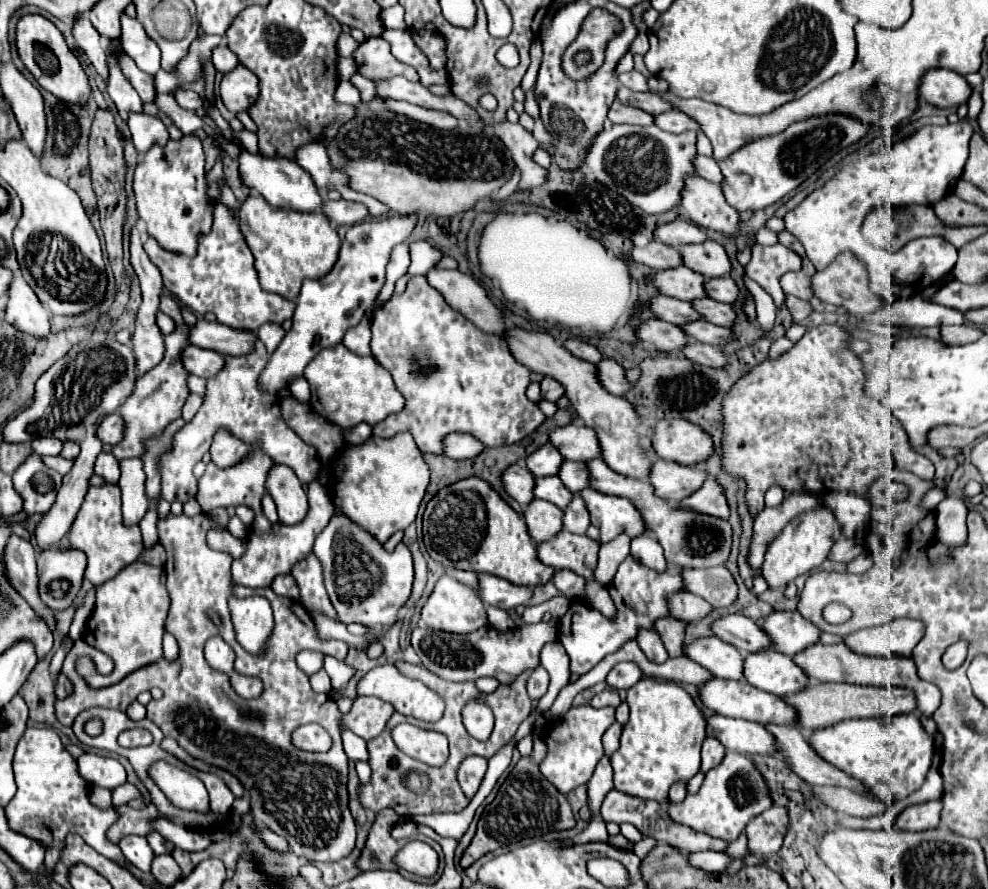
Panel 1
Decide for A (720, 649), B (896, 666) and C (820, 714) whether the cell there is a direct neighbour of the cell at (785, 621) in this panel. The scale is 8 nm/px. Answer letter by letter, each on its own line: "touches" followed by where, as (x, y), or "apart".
A: apart
B: touches (806, 648)
C: apart

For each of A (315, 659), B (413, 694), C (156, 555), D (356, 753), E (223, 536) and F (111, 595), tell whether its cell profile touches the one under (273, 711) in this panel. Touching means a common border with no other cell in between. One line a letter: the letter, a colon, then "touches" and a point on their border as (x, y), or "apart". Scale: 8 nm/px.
A: touches (298, 664)
B: touches (380, 698)
C: touches (164, 551)
D: touches (342, 740)
E: touches (213, 547)
F: touches (169, 597)

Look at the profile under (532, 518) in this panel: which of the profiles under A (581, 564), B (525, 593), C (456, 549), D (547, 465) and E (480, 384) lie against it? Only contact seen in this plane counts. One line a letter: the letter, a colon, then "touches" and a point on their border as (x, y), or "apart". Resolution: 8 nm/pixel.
A: touches (550, 538)
B: apart
C: touches (528, 530)
D: apart
E: apart

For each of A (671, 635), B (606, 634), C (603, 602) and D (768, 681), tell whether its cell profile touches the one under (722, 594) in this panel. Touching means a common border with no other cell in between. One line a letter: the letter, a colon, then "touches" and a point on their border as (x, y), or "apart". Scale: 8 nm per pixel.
A: apart
B: touches (682, 579)
C: apart
D: apart

